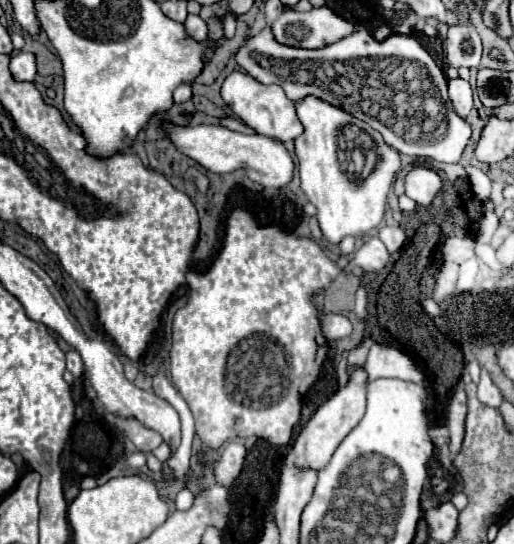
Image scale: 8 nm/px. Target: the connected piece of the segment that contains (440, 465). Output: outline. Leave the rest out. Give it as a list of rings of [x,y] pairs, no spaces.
[[[445,424],[433,426],[429,430],[429,436],[431,436],[431,444],[437,448],[437,452],[431,456],[431,460],[427,464],[429,478],[427,478],[423,494],[421,494],[423,512],[437,508],[443,502],[449,502],[455,492],[463,490],[463,480],[461,480],[457,468],[451,464],[449,432],[447,432]]]

